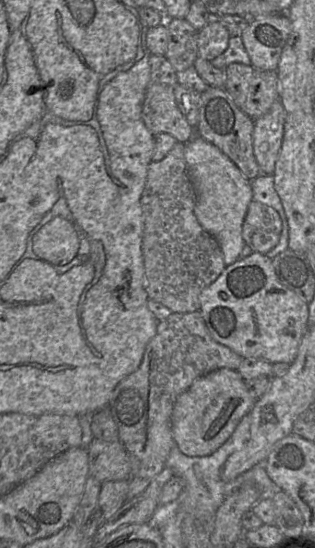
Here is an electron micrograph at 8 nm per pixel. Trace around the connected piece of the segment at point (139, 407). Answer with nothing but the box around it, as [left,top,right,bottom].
[106,311,242,499]

